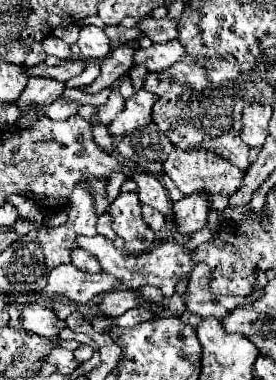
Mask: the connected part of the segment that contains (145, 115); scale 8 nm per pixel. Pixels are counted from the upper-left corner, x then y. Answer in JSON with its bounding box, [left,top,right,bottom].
[109,89,157,135]

